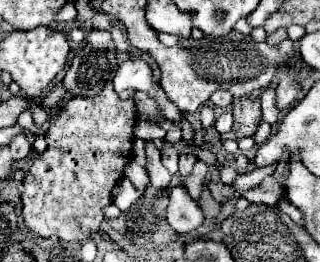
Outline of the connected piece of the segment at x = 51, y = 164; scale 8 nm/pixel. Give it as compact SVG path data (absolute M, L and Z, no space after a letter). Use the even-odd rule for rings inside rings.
M111 82L93 98L73 98L61 106L49 120L47 150L33 160L23 180L23 218L33 234L81 242L99 230L101 210L111 204L111 192L131 160L135 122L135 100L121 100Z

